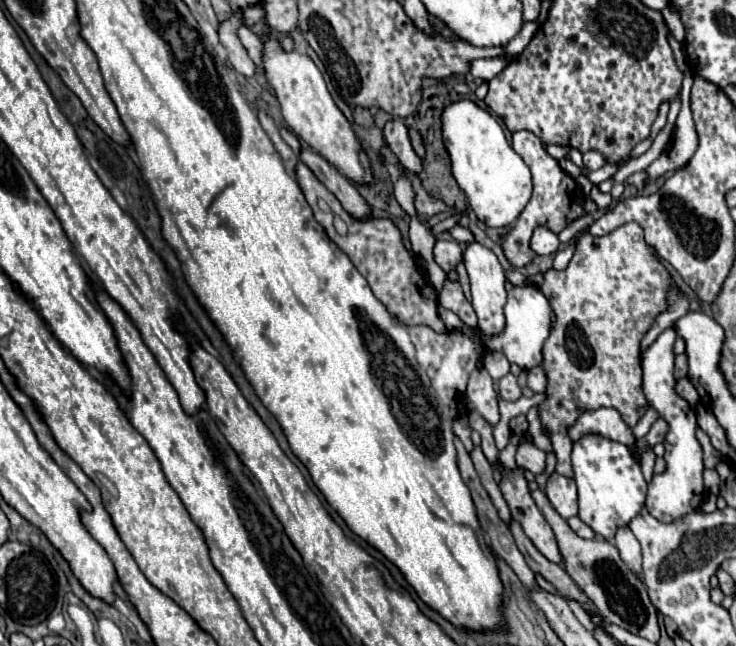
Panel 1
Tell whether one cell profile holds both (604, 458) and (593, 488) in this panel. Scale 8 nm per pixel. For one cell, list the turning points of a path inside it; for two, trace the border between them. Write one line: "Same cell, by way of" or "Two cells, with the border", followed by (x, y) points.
Same cell, by way of (605, 474)

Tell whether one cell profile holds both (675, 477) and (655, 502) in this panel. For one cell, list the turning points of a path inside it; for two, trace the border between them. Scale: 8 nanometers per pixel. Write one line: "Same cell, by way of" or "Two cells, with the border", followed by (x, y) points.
Same cell, by way of (662, 491)

